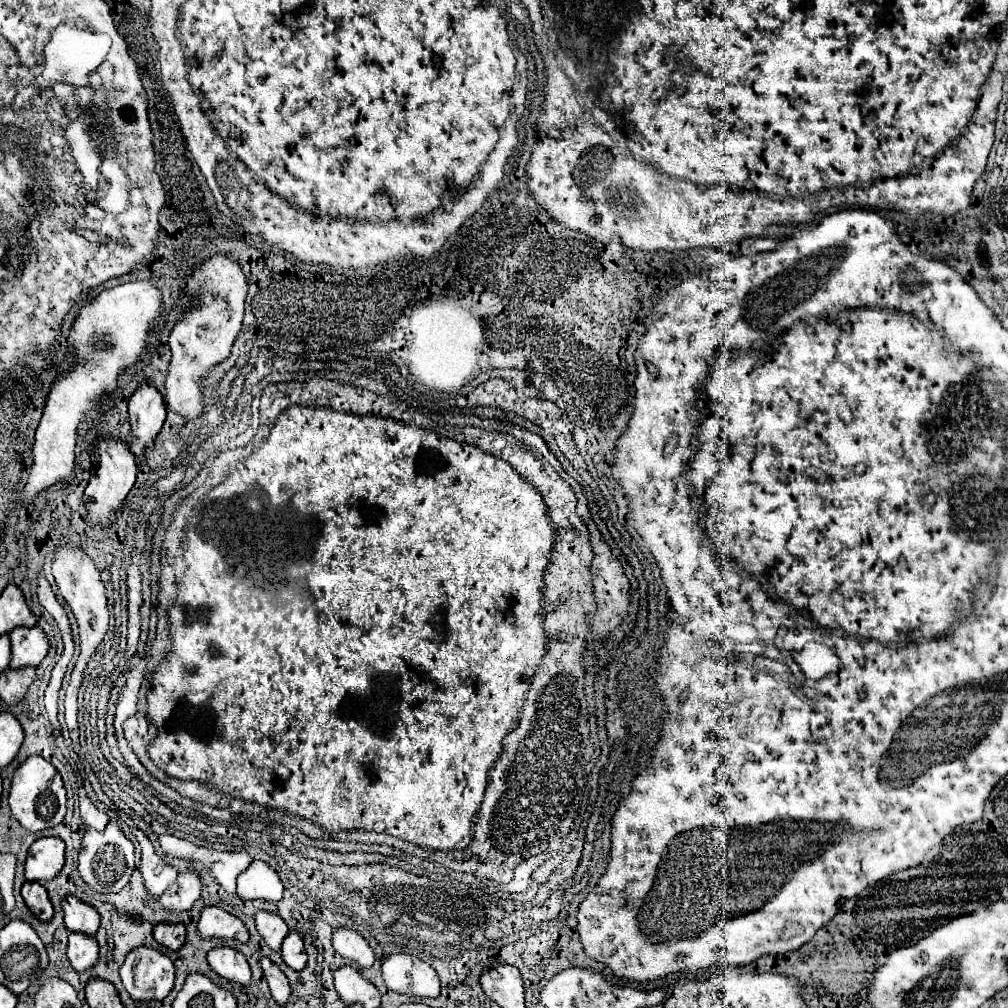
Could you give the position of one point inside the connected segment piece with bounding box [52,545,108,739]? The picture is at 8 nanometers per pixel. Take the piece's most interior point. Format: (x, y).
(78, 581)

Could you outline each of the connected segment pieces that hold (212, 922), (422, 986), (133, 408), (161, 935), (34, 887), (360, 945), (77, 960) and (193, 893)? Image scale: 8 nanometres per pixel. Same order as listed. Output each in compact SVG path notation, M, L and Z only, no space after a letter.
M206 907L200 915L200 921L198 921L198 933L200 937L218 937L218 939L238 939L240 943L248 943L250 939L250 933L246 929L246 925L226 913L224 909L220 907Z
M392 953L382 963L382 977L388 989L396 993L406 993L406 995L416 995L416 997L440 995L438 973L416 955Z
M144 381L136 389L136 393L132 393L128 401L128 413L130 413L132 433L134 433L134 441L130 443L130 447L136 459L140 459L146 453L146 447L150 447L152 441L156 439L166 419L164 397L152 383Z
M158 923L154 927L154 937L160 945L178 951L184 945L184 937L186 937L186 929L180 923Z
M26 881L22 885L22 897L28 905L28 909L40 919L40 921L50 921L52 919L52 903L48 899L46 889L38 881Z
M348 927L336 929L332 935L332 943L336 953L354 961L360 967L370 967L374 963L374 951L370 949L368 941L354 929L348 929Z
M70 933L68 937L68 959L76 971L90 969L98 961L98 943L94 937L84 933Z
M182 871L178 873L176 881L170 885L170 889L160 897L162 905L174 911L188 911L194 901L200 897L202 893L202 881L200 875L196 871Z

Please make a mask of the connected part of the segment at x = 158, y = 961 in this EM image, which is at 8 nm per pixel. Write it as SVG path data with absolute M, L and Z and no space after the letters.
M138 947L124 959L120 979L134 1001L164 999L174 987L174 963L158 949Z

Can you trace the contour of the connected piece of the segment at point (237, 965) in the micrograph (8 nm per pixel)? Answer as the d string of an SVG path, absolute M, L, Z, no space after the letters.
M214 947L208 951L206 955L210 967L224 979L240 983L240 985L248 985L252 979L250 973L250 965L246 961L246 957L232 949L232 947Z

